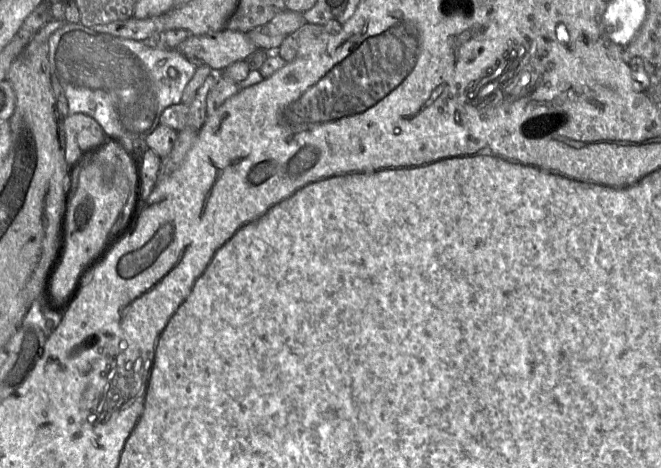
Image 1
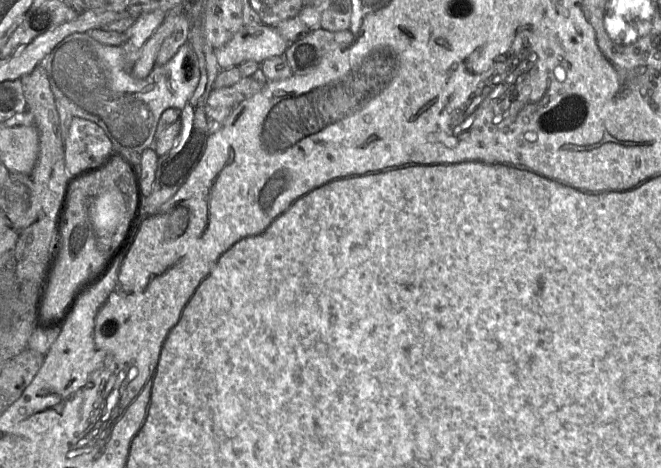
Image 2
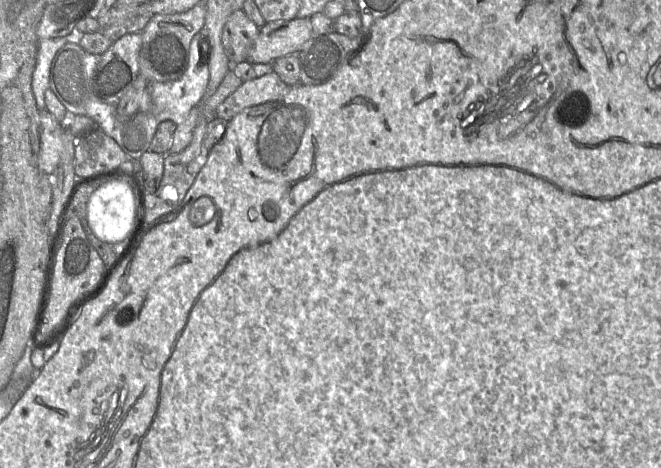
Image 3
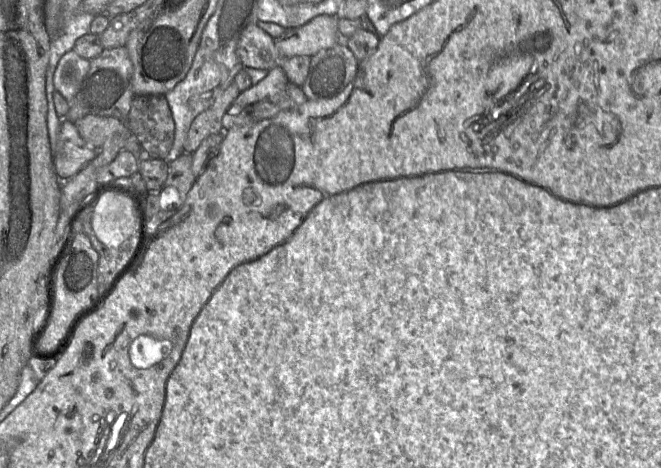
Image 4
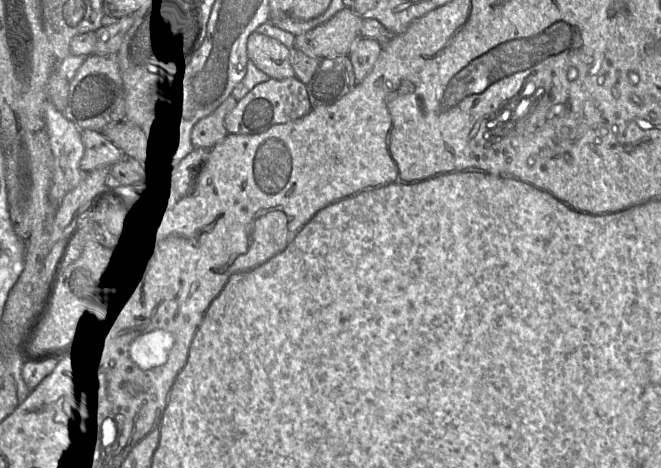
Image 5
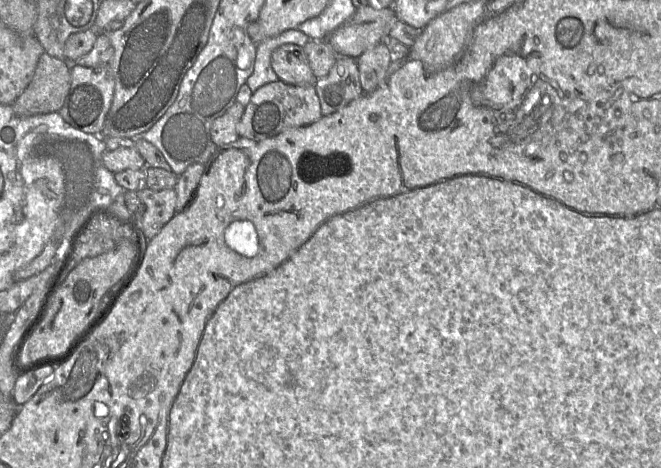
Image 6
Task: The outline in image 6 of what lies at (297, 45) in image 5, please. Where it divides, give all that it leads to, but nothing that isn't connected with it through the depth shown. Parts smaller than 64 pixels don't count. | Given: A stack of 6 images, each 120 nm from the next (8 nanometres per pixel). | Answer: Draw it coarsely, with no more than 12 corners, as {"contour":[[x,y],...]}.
{"contour":[[392,7],[356,8],[326,40],[357,59],[389,37]]}

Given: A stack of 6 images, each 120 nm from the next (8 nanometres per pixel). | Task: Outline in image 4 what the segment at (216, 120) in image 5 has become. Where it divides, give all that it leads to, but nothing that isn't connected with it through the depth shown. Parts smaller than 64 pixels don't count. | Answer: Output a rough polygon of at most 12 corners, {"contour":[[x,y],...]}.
{"contour":[[231,83],[193,120],[184,143],[193,154],[208,136],[223,132],[222,118],[239,93]]}

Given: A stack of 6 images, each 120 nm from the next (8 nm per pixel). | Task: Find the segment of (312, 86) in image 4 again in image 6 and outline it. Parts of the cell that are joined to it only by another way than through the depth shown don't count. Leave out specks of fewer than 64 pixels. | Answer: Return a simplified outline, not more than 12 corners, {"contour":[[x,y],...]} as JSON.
{"contour":[[339,55],[314,87],[323,116],[364,94],[355,59]]}

